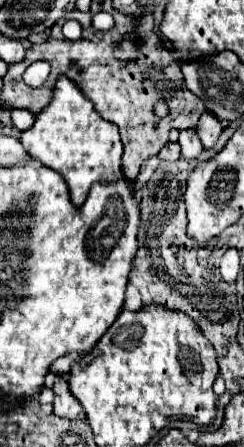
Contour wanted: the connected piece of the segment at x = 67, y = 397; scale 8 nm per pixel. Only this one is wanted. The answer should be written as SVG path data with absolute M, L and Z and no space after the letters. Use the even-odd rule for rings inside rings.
M61 374L55 376L53 392L55 392L53 412L55 412L57 416L65 416L65 418L85 418L79 400L75 400L75 396L73 396L71 390L69 390L67 380L65 380Z

